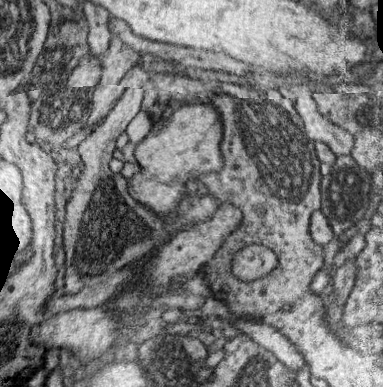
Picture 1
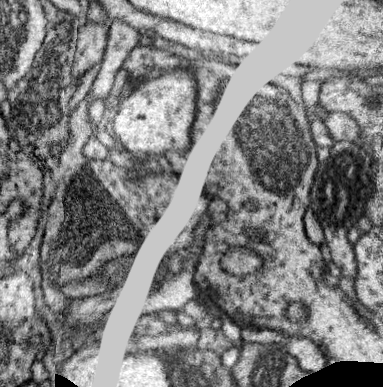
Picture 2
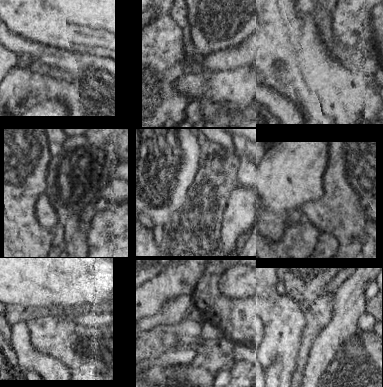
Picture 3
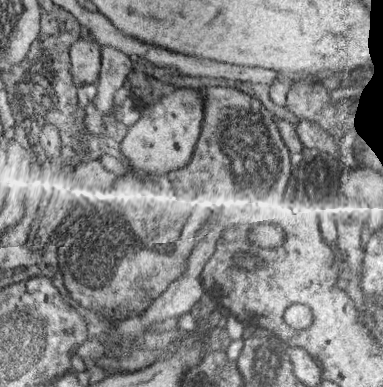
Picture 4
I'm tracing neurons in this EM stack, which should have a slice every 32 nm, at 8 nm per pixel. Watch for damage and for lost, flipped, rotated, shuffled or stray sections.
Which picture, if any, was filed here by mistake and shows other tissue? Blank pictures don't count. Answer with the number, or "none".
none

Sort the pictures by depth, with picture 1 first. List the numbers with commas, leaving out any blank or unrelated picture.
1, 3, 2, 4

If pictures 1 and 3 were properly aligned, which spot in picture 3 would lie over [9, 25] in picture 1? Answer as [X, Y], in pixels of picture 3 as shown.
[159, 157]

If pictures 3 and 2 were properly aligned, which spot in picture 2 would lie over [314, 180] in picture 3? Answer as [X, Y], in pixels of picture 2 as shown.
[179, 131]

